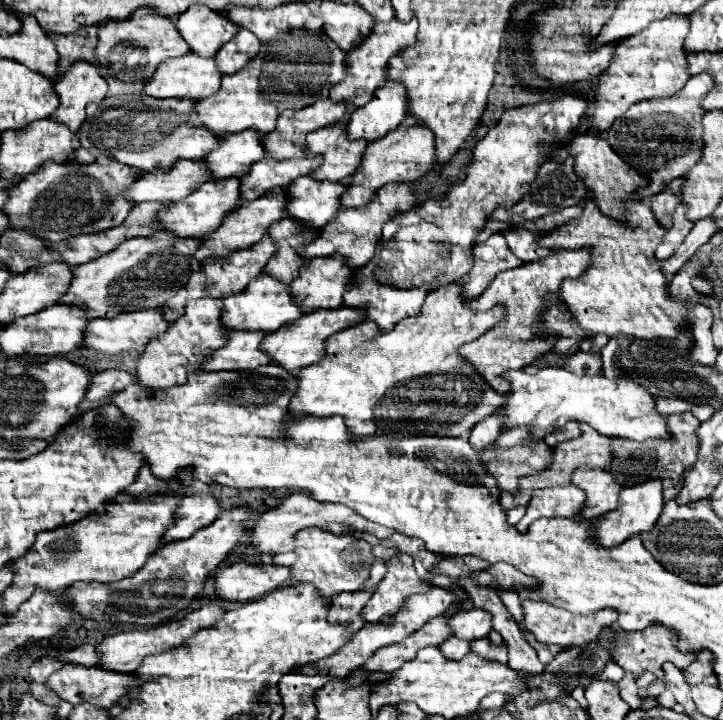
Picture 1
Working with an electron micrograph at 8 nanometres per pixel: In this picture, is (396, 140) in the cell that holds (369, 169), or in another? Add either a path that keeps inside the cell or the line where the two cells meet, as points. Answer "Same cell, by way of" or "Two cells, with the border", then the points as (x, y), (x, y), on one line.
Same cell, by way of (379, 151)

